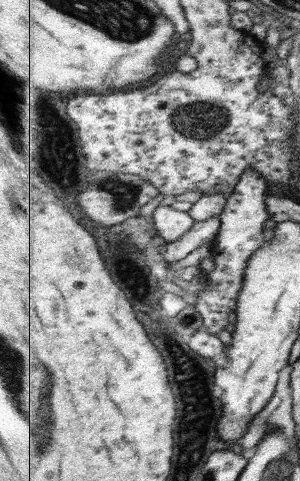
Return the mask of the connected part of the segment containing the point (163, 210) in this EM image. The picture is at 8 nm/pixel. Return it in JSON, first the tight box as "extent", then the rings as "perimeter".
{"extent":[151,205,196,244],"perimeter":[[[158,205],[151,217],[157,235],[167,244],[179,240],[196,223],[190,212],[175,210],[171,205]]]}

